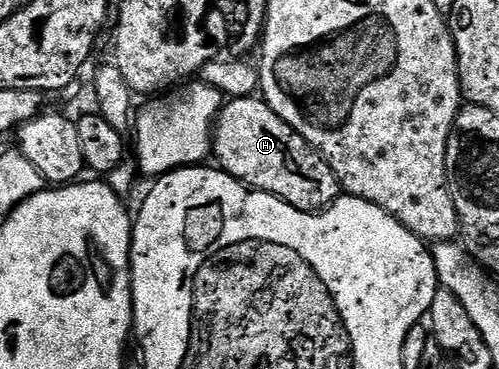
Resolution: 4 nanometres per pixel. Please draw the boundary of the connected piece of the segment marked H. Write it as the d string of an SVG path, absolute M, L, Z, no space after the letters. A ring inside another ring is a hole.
M261 96L235 97L227 100L214 122L214 136L212 138L212 153L222 172L236 178L243 185L259 192L279 197L284 203L296 207L305 213L316 213L327 209L340 196L338 177L328 167L328 163L314 150L306 140L299 135Z

